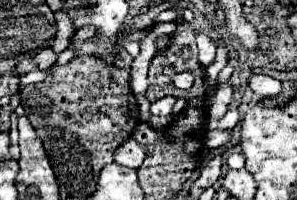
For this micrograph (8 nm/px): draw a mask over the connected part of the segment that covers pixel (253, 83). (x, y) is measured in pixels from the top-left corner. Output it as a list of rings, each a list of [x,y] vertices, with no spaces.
[[[254,73],[248,77],[248,89],[260,97],[272,97],[280,93],[280,81],[262,73]]]

